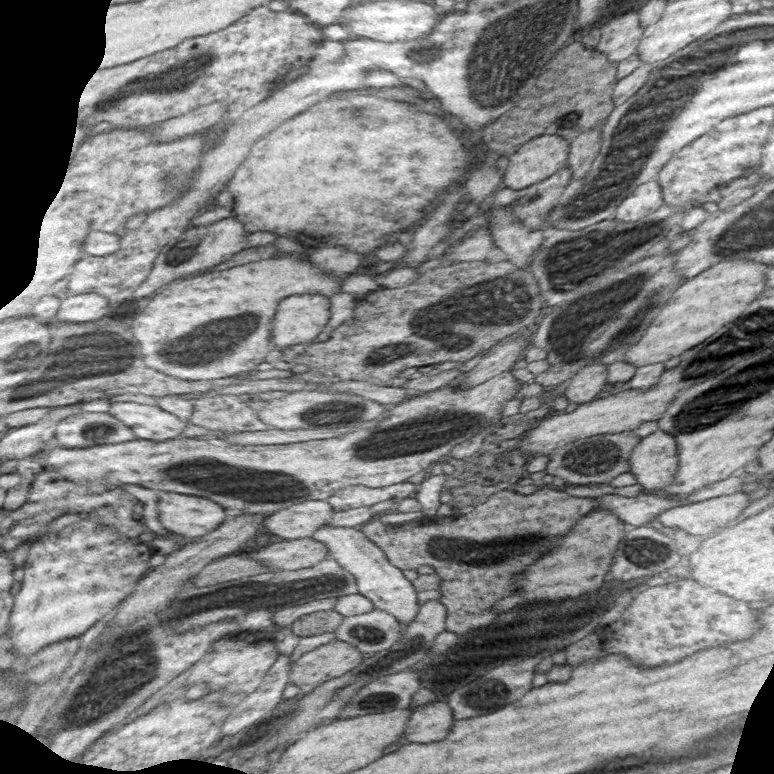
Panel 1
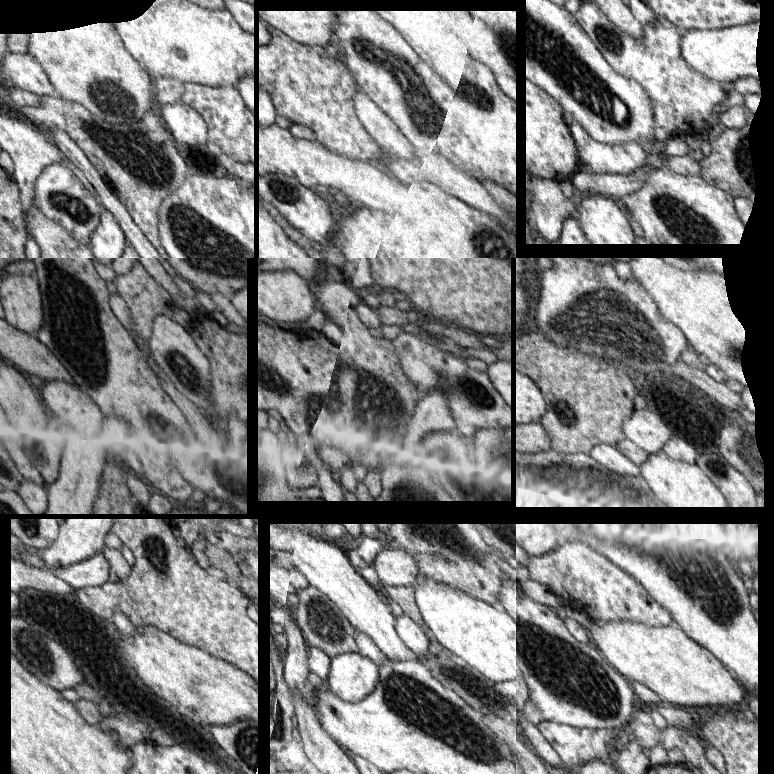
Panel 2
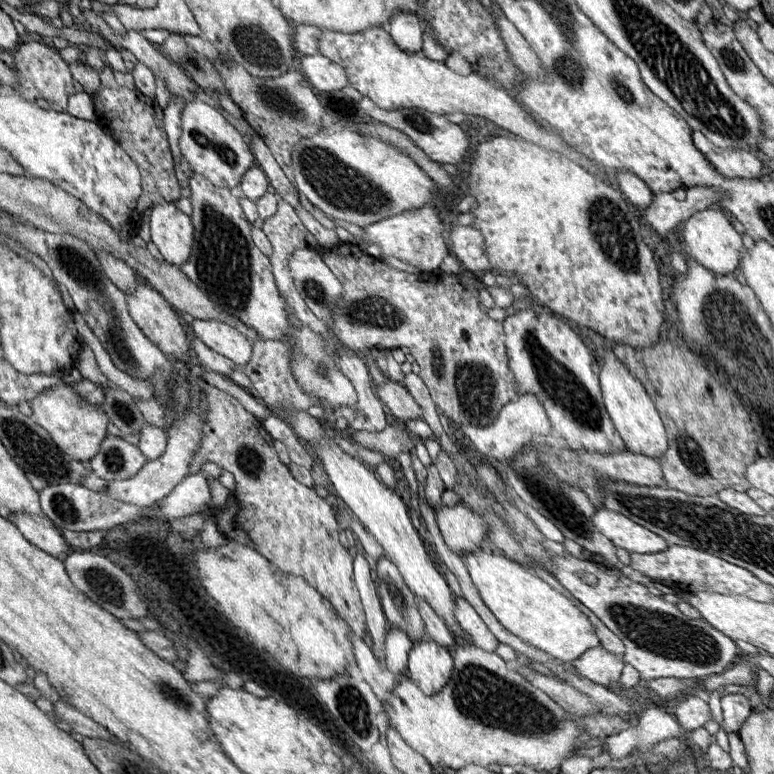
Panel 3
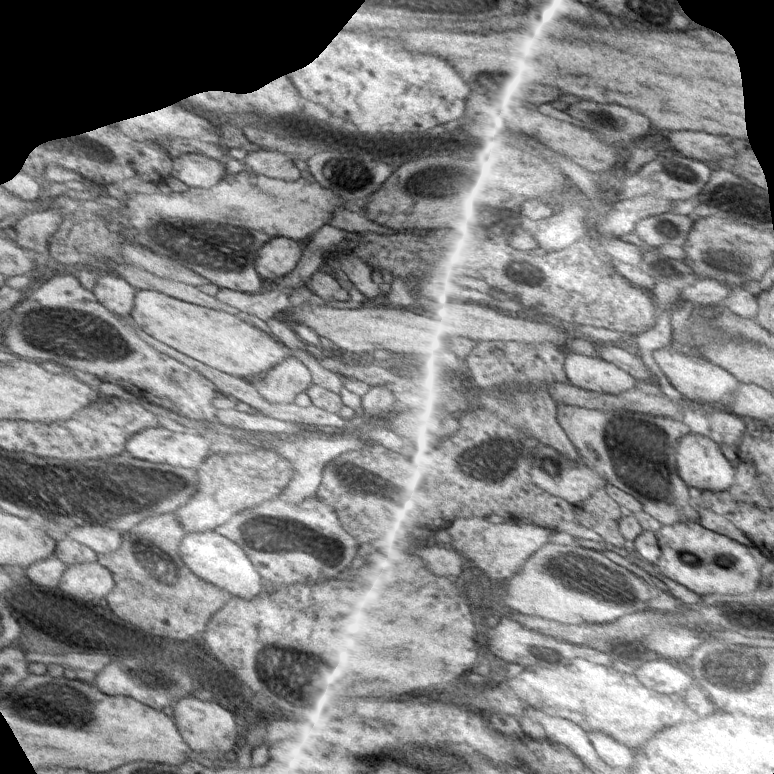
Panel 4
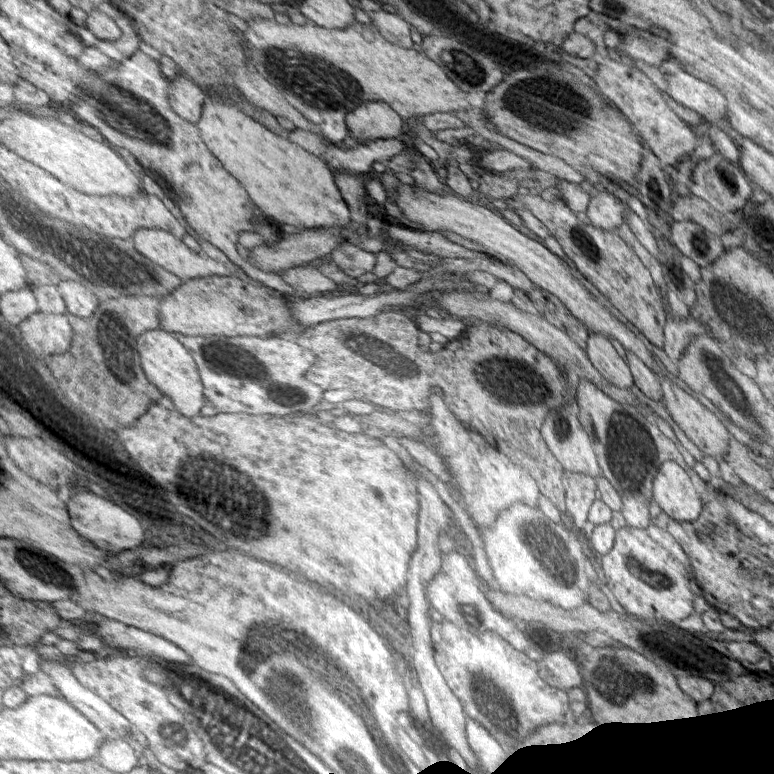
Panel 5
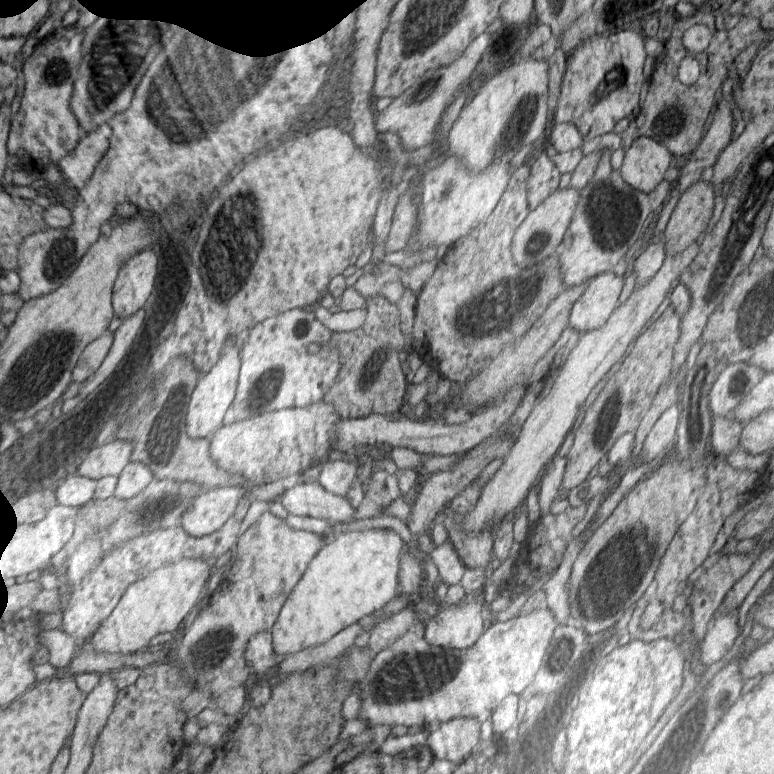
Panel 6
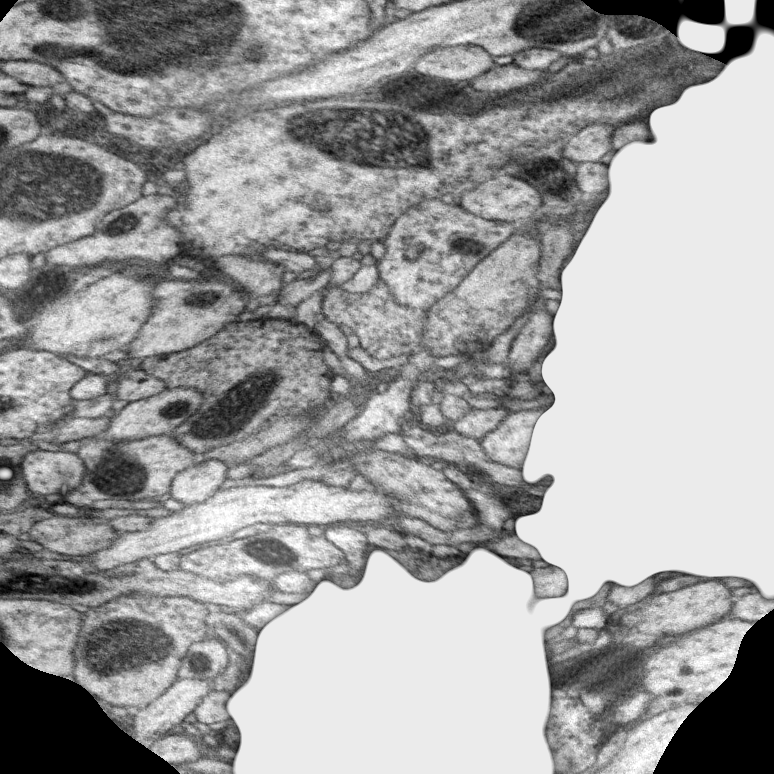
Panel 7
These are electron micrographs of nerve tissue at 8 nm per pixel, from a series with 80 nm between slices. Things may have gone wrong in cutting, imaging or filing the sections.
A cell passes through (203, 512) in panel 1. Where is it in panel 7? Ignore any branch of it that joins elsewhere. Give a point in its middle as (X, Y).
(48, 472)

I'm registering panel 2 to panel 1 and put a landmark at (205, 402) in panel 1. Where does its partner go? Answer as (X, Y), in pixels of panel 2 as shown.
(150, 274)

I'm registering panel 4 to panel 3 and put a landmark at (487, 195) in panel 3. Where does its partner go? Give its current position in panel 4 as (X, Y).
(436, 615)

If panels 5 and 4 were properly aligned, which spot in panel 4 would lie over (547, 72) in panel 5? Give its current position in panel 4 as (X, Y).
(446, 151)

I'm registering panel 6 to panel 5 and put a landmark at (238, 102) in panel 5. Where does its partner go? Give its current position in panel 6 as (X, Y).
(316, 657)

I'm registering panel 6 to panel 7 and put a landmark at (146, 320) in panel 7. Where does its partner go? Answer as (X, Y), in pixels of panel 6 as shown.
(495, 147)

